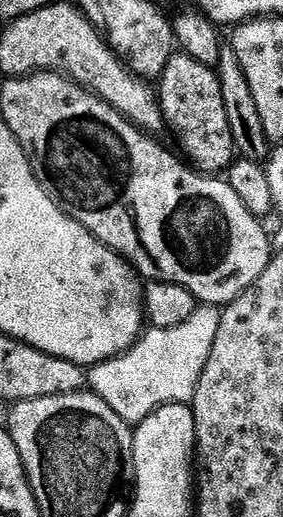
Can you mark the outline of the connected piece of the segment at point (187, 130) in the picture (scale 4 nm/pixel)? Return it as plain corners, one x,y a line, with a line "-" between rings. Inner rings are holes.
177,52
160,76
159,90
165,94
164,106
169,106
169,114
173,114
172,133
181,137
181,146
189,153
188,161
209,176
228,171
235,161
235,151
231,128
227,124
227,111
223,109
221,80
216,73
210,67
-
173,102
177,102
177,110
173,110

